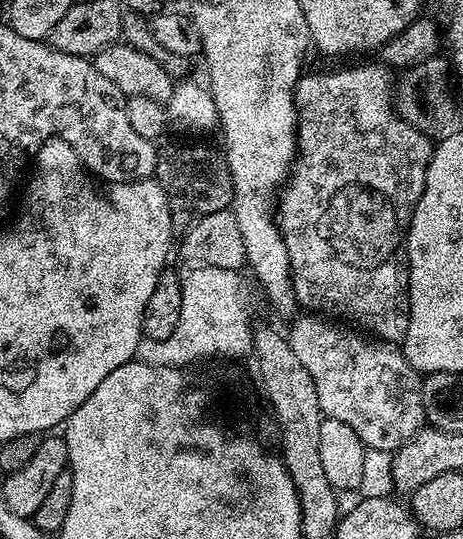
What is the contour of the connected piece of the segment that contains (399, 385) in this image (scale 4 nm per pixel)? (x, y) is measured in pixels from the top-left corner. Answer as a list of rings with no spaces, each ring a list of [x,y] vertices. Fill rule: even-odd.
[[[314,313],[299,314],[294,321],[290,331],[288,330],[290,348],[292,353],[296,353],[300,365],[308,369],[312,385],[316,385],[316,397],[320,397],[323,416],[336,418],[337,421],[344,421],[350,425],[366,449],[389,453],[403,447],[423,427],[426,423],[426,414],[422,404],[422,379],[395,344],[366,333],[359,333],[341,322],[331,321]]]

